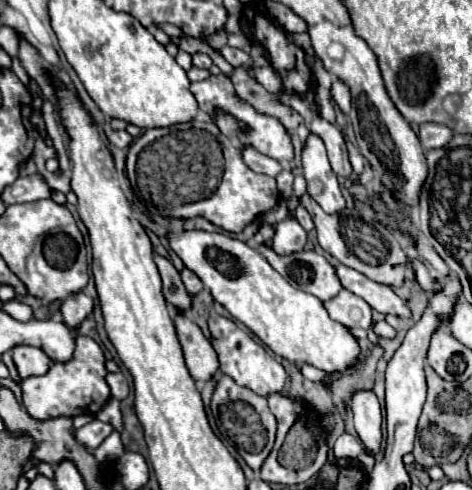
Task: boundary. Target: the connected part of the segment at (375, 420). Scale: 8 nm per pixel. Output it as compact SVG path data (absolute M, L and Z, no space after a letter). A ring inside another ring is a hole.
M355 390L351 394L351 410L355 416L355 430L359 434L359 438L363 440L367 454L375 454L381 446L381 410L379 410L379 402L373 390Z

